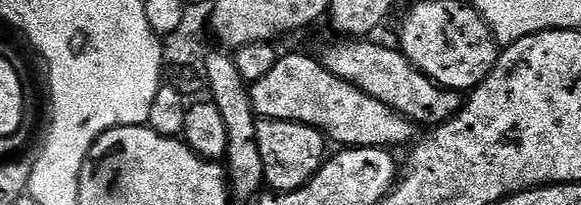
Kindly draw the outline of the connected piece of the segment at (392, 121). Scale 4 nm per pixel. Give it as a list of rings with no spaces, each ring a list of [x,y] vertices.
[[[283,53],[272,71],[268,72],[264,79],[251,85],[250,99],[255,115],[259,119],[288,120],[311,126],[322,131],[331,143],[339,142],[337,145],[342,148],[352,146],[395,148],[394,146],[402,146],[405,142],[415,141],[415,123],[409,122],[395,110],[388,108],[388,104],[380,104],[380,100],[372,100],[372,96],[360,92],[360,88],[340,80],[332,72],[328,72],[317,57],[309,58],[306,54]]]

